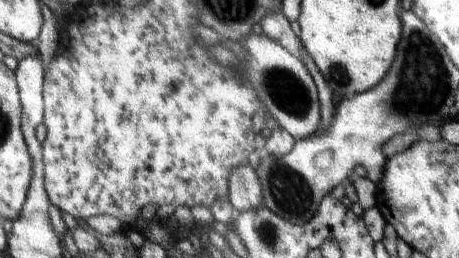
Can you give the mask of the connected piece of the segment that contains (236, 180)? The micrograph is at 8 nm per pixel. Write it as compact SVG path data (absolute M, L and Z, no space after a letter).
M249 163L240 165L228 177L228 201L236 212L262 207L262 187Z

